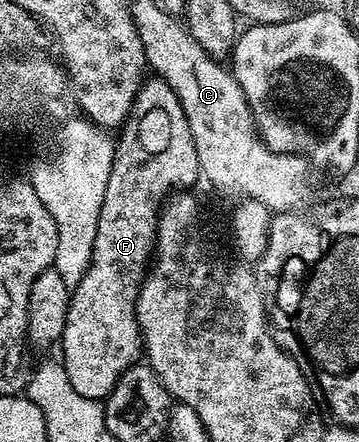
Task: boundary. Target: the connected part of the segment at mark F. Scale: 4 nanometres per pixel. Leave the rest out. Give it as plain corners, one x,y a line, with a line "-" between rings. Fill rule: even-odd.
150,76
142,83
142,87
138,90
136,100
132,104
130,114
126,121
120,127
120,133
116,138
114,147
114,163
110,169
108,176
108,188
104,188
104,204
100,204
100,220
96,224
96,240
92,248
92,256
90,257
90,267
84,272
84,276
80,280
80,284
73,287
70,295
70,307
68,308
68,316
64,324
64,332
62,333
62,341
60,349
60,361
63,368
68,372
68,381
72,383
75,392
80,392
80,396
104,400
112,392
112,388
120,380
120,376
128,367
135,365
143,357
144,343
142,341
142,330
138,327
138,293
142,288
142,281
146,278
146,271
150,268
152,255
154,253
154,239
158,236
158,219
168,201
175,192
186,192
191,189
190,186
197,178
200,178
198,169
198,157
196,156
196,144
192,132
188,128
188,120
184,116
184,108
180,104
180,100
176,96
176,92
172,92
172,88
163,78

